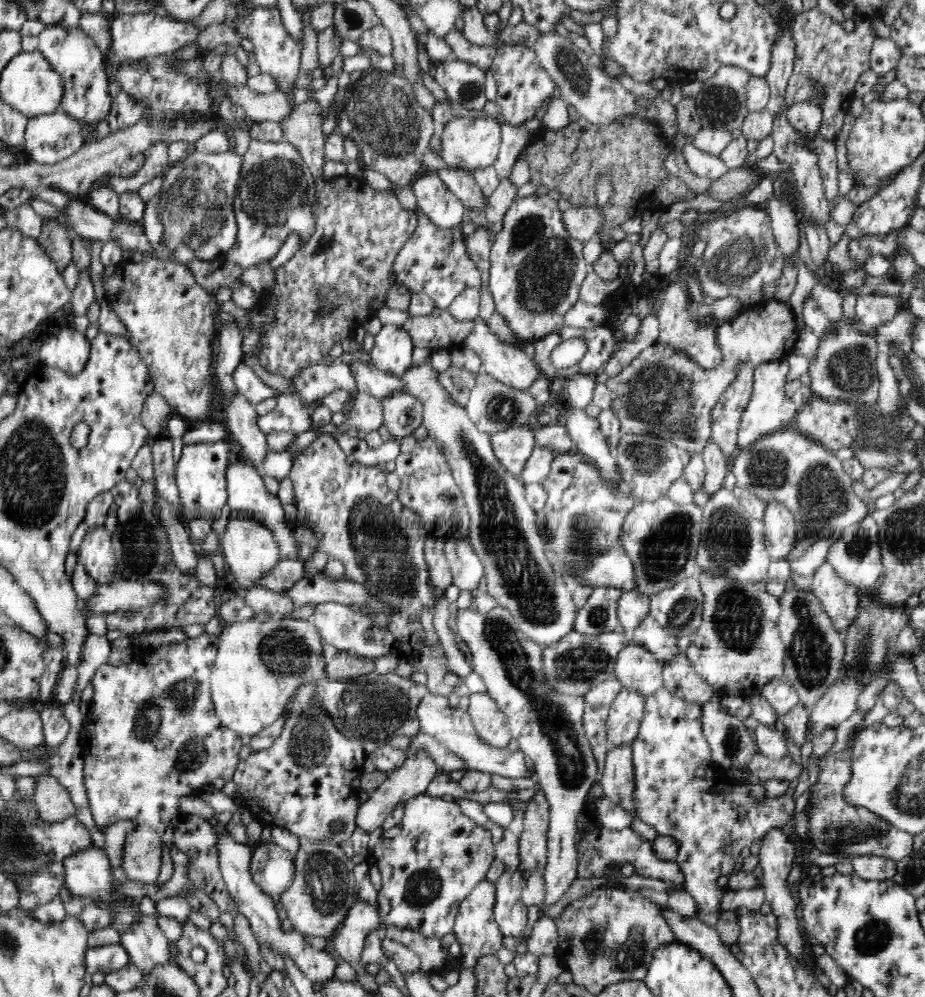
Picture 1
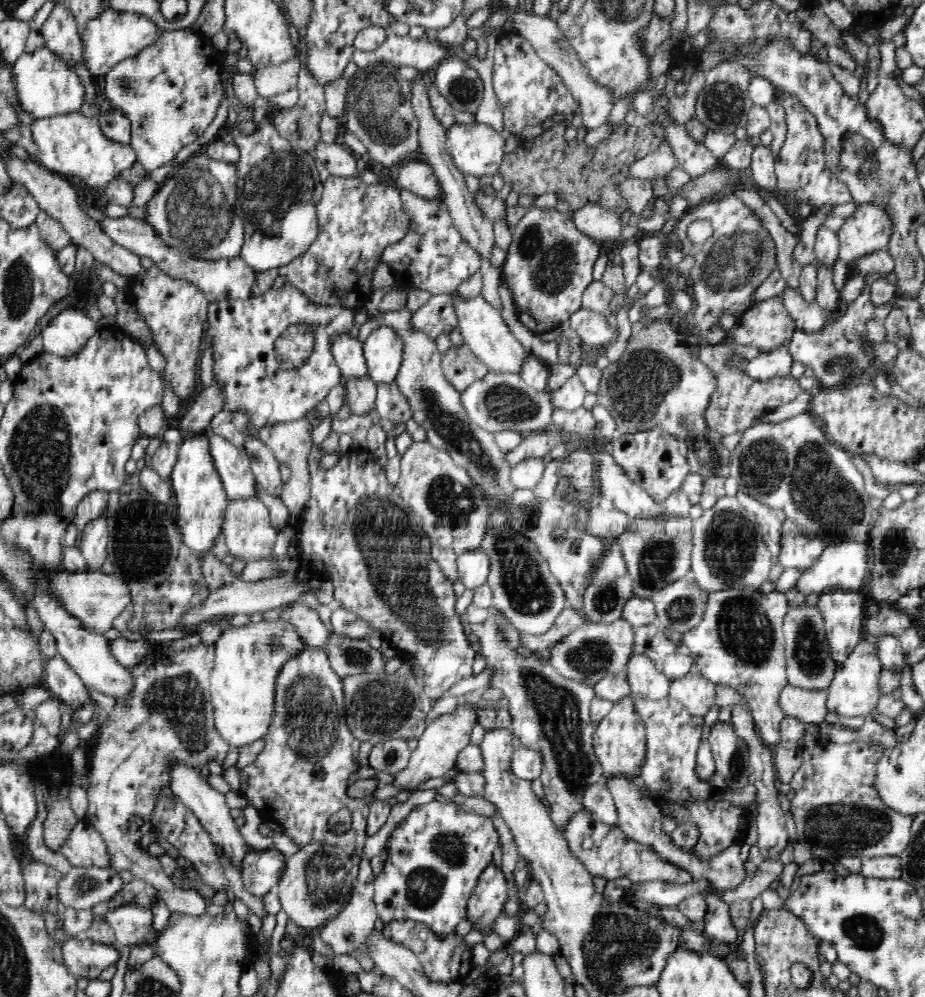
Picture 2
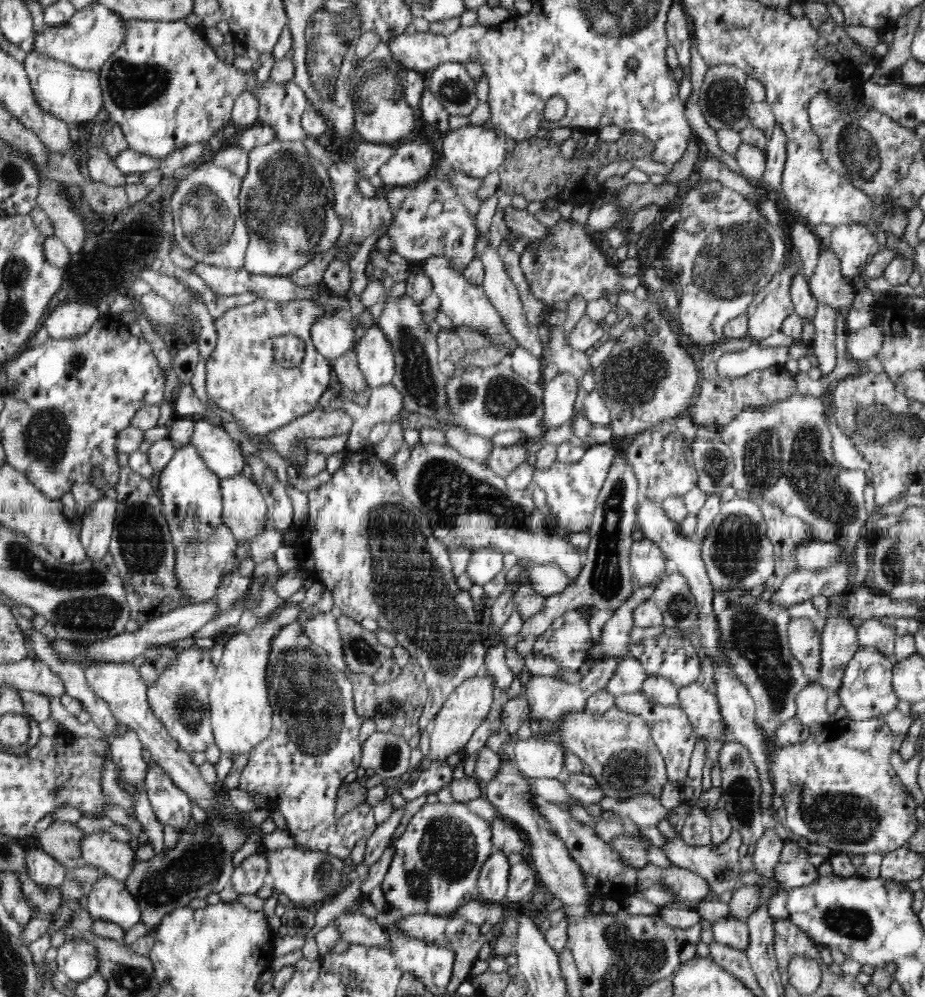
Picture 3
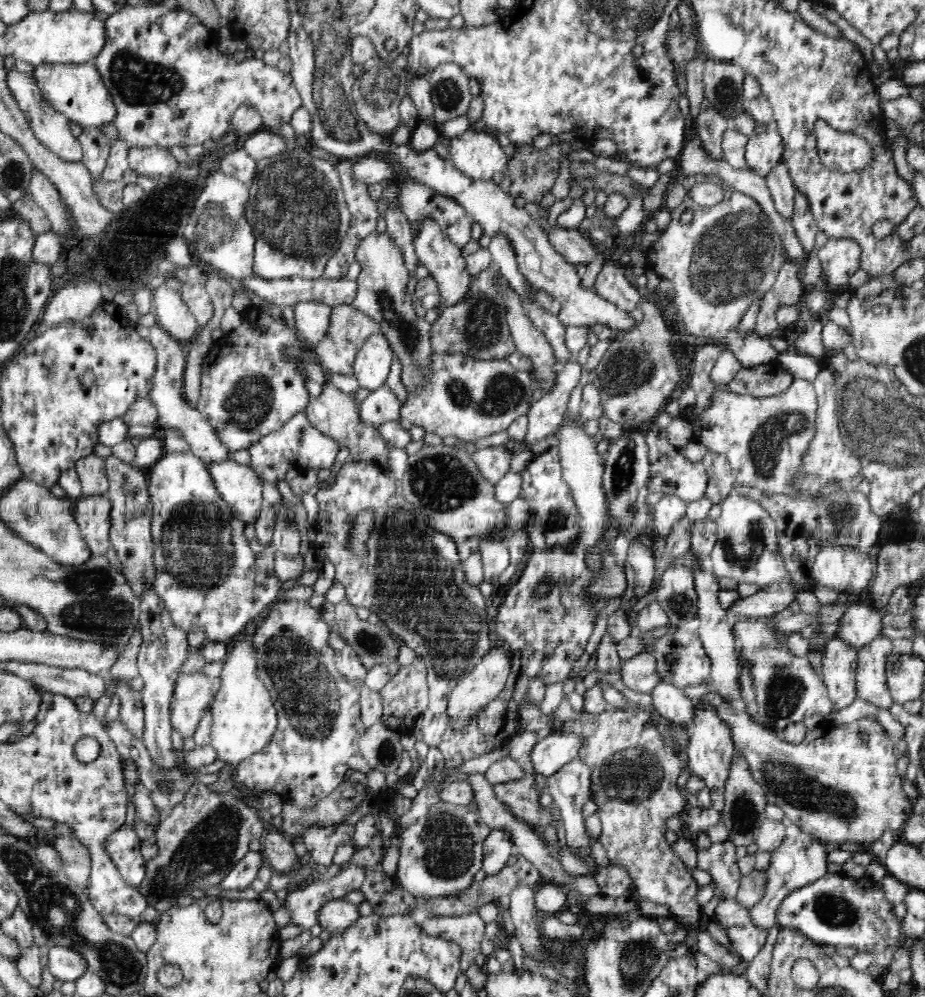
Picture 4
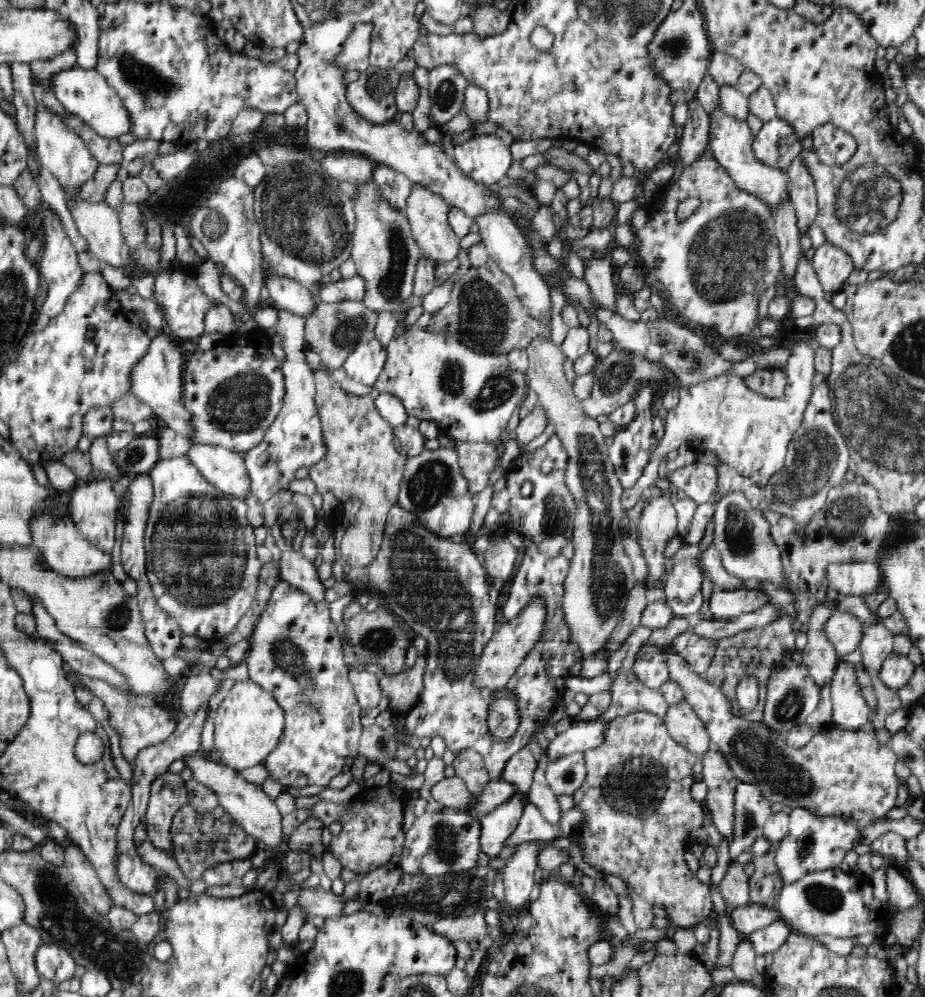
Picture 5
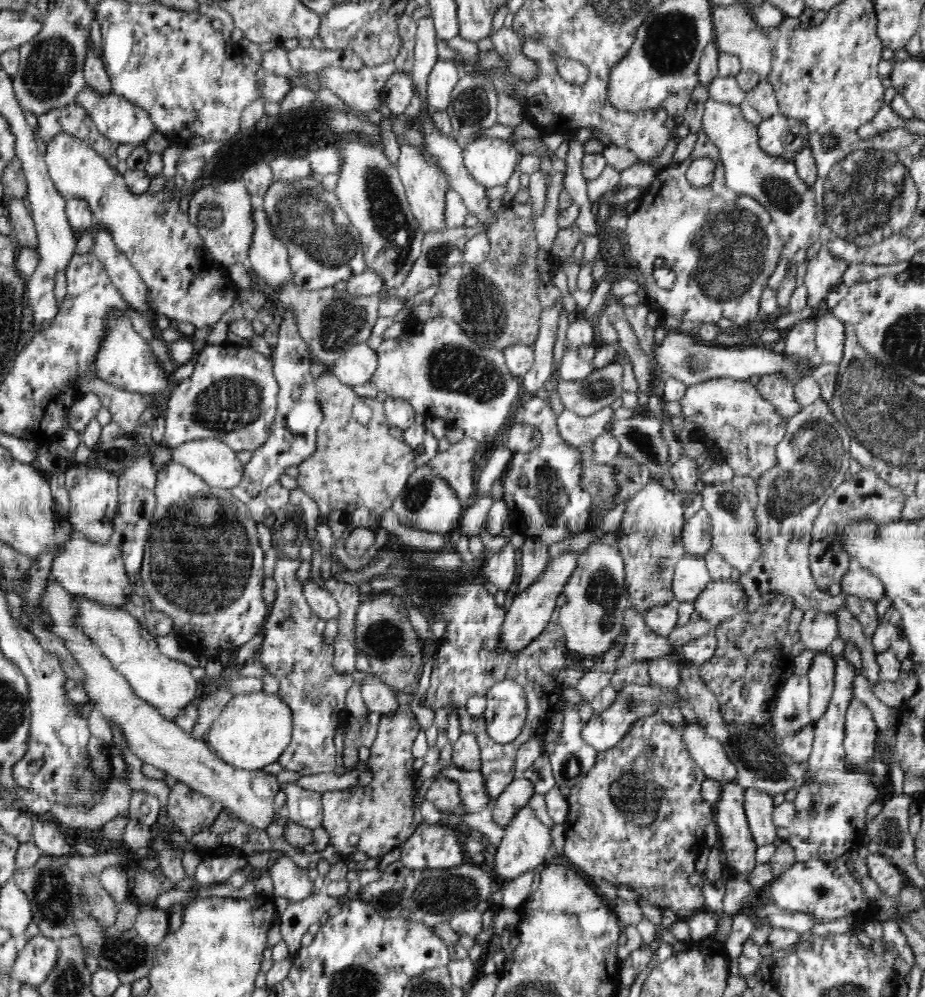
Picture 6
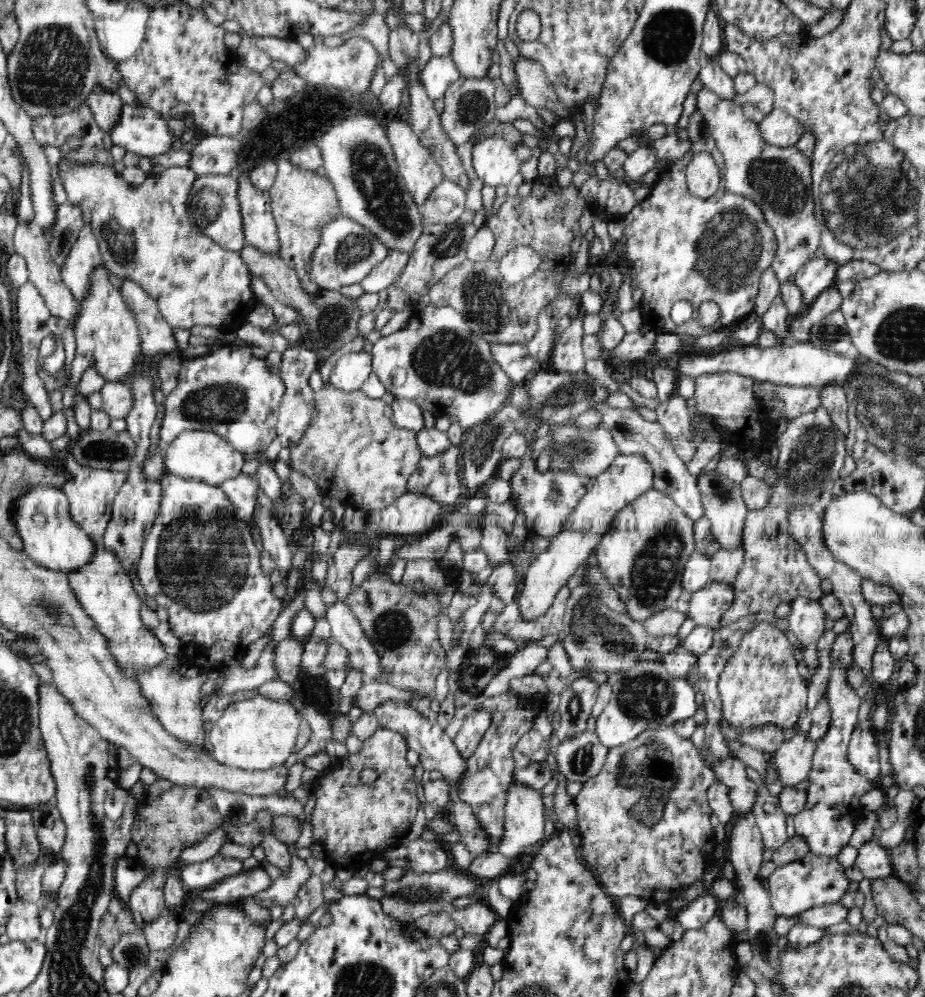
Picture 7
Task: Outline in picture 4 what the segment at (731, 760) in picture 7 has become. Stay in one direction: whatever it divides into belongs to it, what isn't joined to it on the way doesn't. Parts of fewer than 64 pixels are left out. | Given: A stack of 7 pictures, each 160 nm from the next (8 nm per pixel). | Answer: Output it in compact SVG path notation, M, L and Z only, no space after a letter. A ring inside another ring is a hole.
M662 678L651 695L654 708L663 718L670 720L677 728L690 732L696 709L690 698L684 696L683 689Z

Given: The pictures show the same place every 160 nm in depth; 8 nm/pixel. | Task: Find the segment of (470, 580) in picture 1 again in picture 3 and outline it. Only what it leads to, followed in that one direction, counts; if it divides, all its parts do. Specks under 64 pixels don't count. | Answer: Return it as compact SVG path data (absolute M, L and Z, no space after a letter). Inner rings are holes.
M492 547L473 549L468 560L466 573L473 584L484 586L502 570L503 552Z

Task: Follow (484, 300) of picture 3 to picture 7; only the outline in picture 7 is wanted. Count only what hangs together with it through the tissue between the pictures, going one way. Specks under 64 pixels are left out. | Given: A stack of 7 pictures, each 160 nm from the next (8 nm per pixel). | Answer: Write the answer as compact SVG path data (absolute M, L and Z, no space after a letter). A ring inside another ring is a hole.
M396 119L384 125L398 172L405 180L410 196L422 210L432 190L443 180L441 167L429 150L421 145L420 138L414 134L410 124Z

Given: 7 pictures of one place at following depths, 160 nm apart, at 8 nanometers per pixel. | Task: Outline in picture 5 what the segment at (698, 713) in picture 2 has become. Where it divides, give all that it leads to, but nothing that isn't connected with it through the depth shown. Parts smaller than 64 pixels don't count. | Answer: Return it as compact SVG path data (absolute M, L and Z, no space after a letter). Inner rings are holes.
M710 746L710 750L700 760L703 783L707 784L708 819L712 820L720 835L730 844L734 840L734 793L739 783L734 772L727 765L719 748Z

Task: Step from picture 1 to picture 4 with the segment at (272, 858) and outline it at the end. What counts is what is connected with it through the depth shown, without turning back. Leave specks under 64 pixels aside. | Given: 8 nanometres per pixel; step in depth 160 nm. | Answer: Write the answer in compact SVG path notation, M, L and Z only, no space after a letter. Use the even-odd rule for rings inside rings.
M248 851L222 878L220 885L223 890L244 890L252 886L263 862L261 851Z

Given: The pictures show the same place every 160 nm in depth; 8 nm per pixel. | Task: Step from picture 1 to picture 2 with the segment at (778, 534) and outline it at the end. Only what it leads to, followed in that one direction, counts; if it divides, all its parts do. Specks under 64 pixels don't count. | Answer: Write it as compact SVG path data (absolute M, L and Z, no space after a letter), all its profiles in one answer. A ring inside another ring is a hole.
M786 517L780 531L779 563L785 568L810 568L822 554L825 544L803 535L802 526Z

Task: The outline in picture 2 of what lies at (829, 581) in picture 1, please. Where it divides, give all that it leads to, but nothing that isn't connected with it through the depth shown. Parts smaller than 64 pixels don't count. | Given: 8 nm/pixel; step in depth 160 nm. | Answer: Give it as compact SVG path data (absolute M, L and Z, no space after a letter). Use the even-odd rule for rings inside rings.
M828 588L819 594L817 607L823 616L824 631L826 640L830 645L830 657L840 666L849 654L852 654L854 647L861 641L860 631L864 628L864 597L854 591L844 589Z

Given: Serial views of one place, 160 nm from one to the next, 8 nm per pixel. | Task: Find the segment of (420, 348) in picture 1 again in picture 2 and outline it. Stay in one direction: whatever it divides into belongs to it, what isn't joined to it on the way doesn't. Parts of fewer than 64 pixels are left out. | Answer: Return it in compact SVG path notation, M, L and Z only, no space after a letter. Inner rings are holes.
M432 295L424 306L413 311L412 321L415 330L421 330L422 334L434 340L440 334L449 336L450 332L458 327L454 301L450 295Z

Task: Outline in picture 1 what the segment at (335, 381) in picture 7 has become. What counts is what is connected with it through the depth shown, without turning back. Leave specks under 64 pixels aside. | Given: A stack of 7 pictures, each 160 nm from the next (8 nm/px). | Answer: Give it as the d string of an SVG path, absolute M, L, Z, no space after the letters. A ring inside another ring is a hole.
M383 325L369 353L371 364L384 373L402 376L411 367L413 348L413 340L403 325Z

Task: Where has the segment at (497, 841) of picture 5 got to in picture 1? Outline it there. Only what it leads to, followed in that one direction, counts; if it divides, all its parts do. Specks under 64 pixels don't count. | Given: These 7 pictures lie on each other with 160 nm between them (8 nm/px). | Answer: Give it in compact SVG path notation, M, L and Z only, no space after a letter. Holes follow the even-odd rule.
M484 878L459 904L453 932L461 946L459 966L462 966L462 968L473 969L477 965L478 958L482 958L482 955L496 953L497 950L502 948L502 938L504 936L496 924L493 913L495 898L495 884Z

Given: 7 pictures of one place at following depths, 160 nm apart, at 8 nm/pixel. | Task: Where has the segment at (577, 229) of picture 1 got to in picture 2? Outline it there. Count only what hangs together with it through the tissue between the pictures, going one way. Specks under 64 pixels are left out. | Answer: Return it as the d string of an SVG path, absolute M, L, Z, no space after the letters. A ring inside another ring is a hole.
M585 203L574 212L572 220L578 231L596 242L622 240L619 216L602 206Z

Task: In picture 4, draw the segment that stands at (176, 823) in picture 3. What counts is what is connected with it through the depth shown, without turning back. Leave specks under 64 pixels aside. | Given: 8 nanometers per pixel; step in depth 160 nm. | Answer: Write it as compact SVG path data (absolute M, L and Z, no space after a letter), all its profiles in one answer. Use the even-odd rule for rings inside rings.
M146 586L140 597L142 643L137 655L139 675L144 681L142 703L144 703L145 730L143 731L144 747L150 752L150 757L162 769L174 769L177 756L172 746L172 723L170 723L170 702L172 702L174 686L180 673L180 667L189 657L186 632L180 629L169 615L165 602Z

